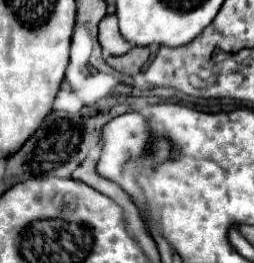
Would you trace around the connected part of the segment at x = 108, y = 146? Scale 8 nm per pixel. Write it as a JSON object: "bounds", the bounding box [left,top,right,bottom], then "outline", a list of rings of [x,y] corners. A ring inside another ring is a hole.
{"bounds":[96,113,148,185],"outline":[[[124,113],[102,127],[102,155],[96,171],[100,177],[122,185],[122,167],[128,159],[138,159],[148,143],[148,125],[140,113]]]}

